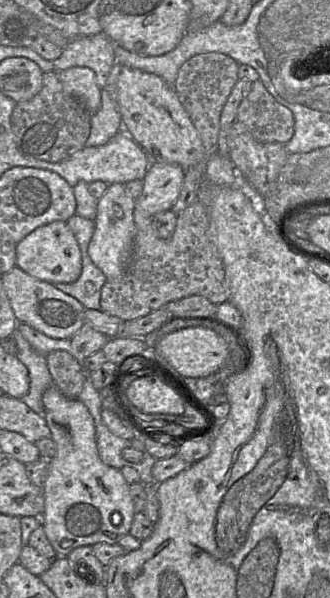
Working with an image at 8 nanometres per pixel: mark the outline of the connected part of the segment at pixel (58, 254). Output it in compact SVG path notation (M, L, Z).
M64 221L40 226L16 244L16 266L32 277L54 283L73 283L81 275L81 253L74 234Z

